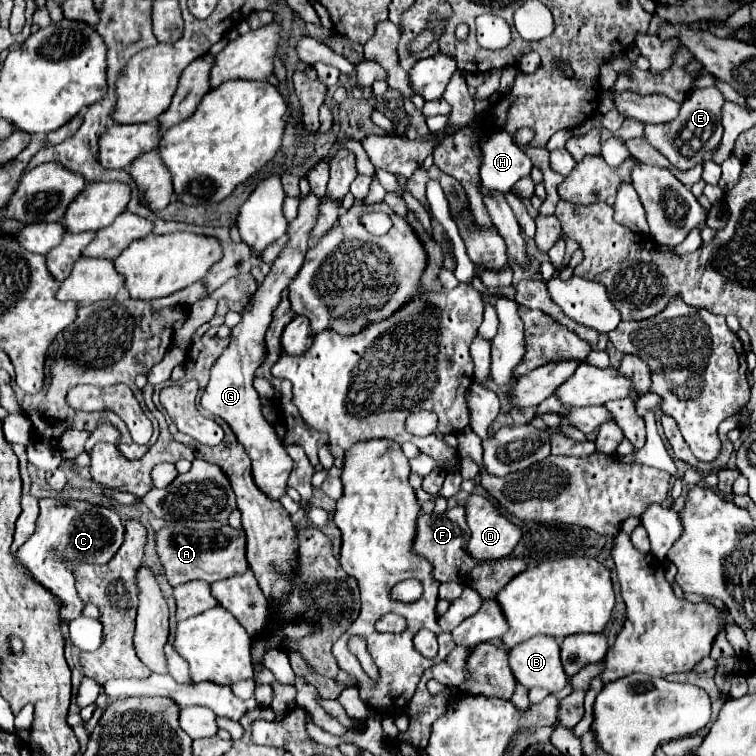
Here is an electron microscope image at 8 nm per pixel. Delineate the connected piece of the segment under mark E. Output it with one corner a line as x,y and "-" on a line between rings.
716,86
696,88
682,102
680,112
674,120
666,124
644,124
644,138
660,154
664,154
676,168
688,170
696,166
698,162
702,162
708,150
714,150
720,144
722,130
724,130
722,128
722,104
724,104
724,96

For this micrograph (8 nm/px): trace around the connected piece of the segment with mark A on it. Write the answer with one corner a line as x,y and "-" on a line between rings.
176,526
162,528
156,534
156,554
172,588
190,580
204,580
212,584
248,570
248,562
244,560
244,530
234,530
230,526
222,526
218,530
192,530

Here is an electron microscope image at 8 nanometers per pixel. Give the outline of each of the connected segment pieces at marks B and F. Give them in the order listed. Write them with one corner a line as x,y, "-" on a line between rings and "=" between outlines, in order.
534,636
508,650
508,662
514,678
524,688
546,688
552,694
566,686
566,674
560,664
560,650
552,636
=
454,506
442,514
420,514
416,522
416,538
412,552
422,556
432,564
432,576
438,582
466,582
468,572
476,566
476,560
472,560
464,552
464,540
468,540
468,528
464,524
464,506

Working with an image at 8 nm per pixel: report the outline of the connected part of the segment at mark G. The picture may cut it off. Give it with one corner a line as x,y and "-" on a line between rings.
308,194
298,210
298,216
294,222
290,222
288,228
288,244
280,252
280,256
274,260
272,270
266,274
264,282
256,290
256,294
250,298
250,306
240,312
242,320
232,328
230,344
228,348
218,356
210,370
210,382
202,394
200,404
212,412
214,416
220,416
224,422
230,424
232,432
236,434
238,442
246,448
246,454
252,460
252,478
254,484
272,500
280,500
286,494
286,480
292,470
292,458
286,454
284,444
278,440
272,424
268,424
260,412
260,396
252,386
254,372
264,360
266,344
264,344
264,334
268,330
268,324
272,322
272,312
276,304
280,302
280,294
288,284
294,280
298,270
302,268
304,254
308,250
308,240
310,240
310,230
316,224
316,212
318,212
318,202
320,198
314,194

